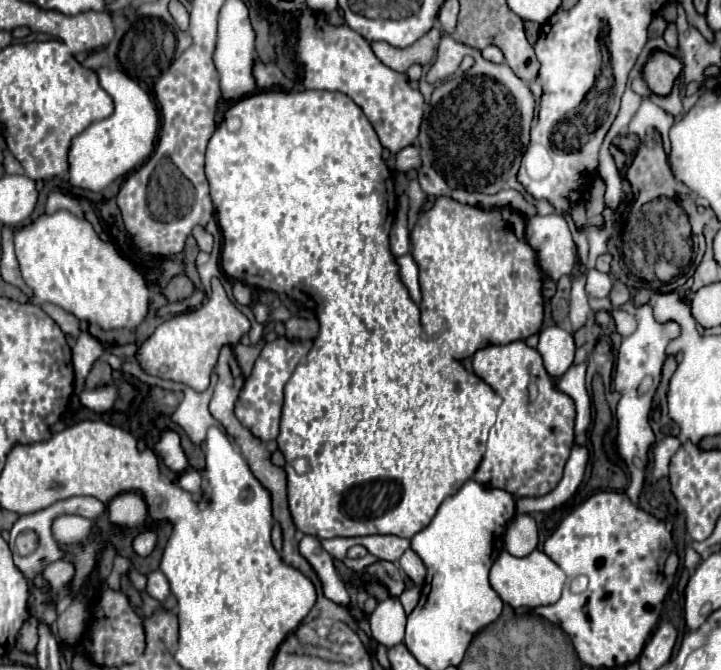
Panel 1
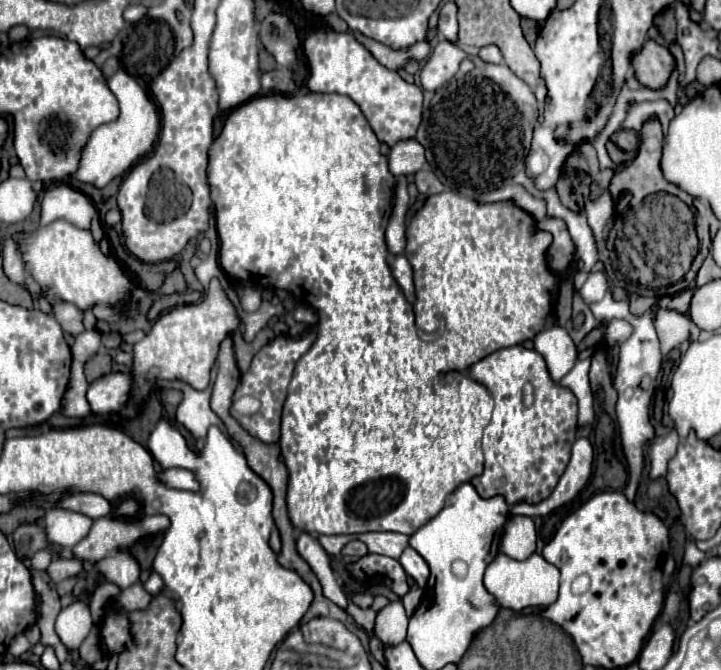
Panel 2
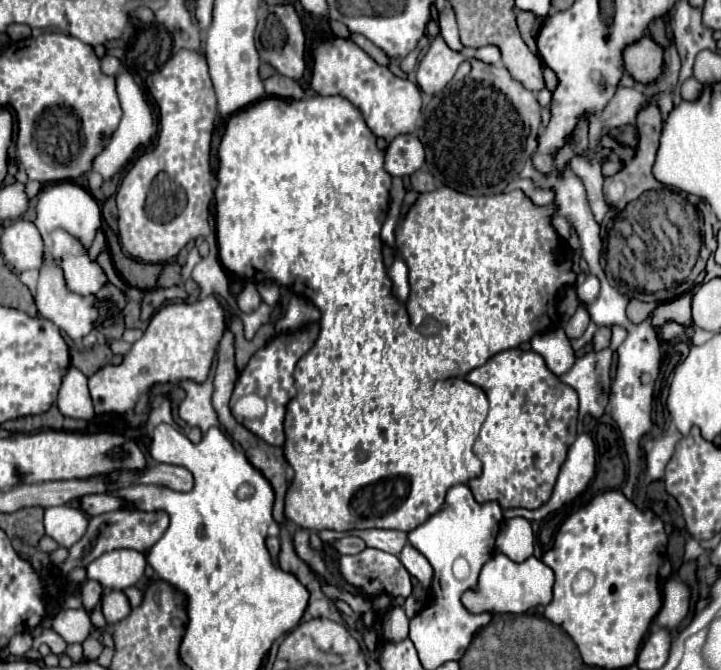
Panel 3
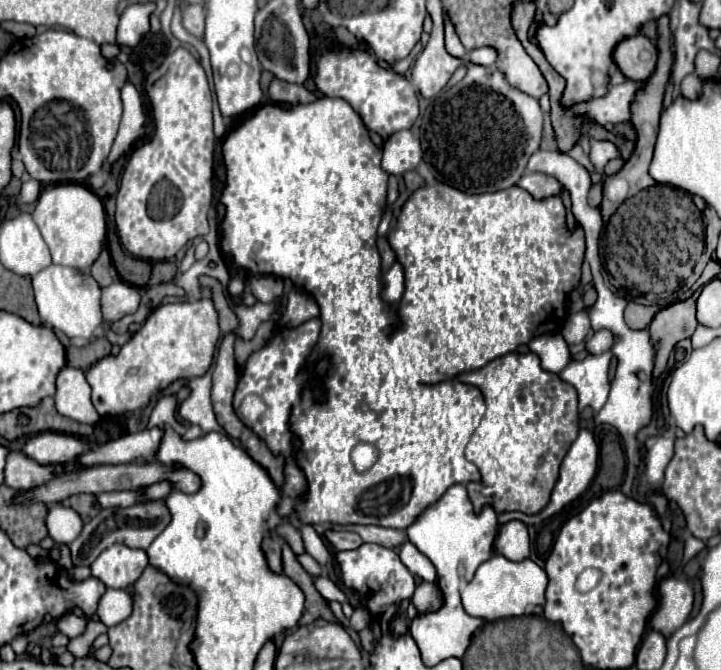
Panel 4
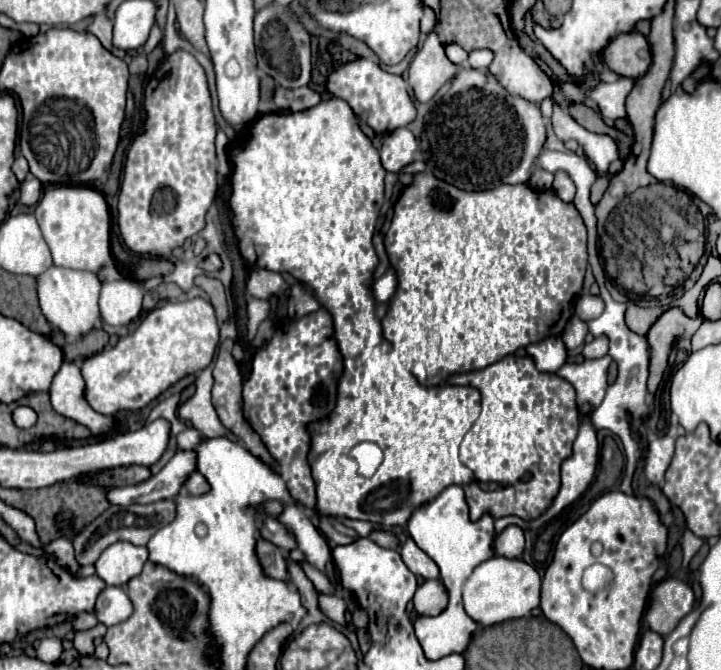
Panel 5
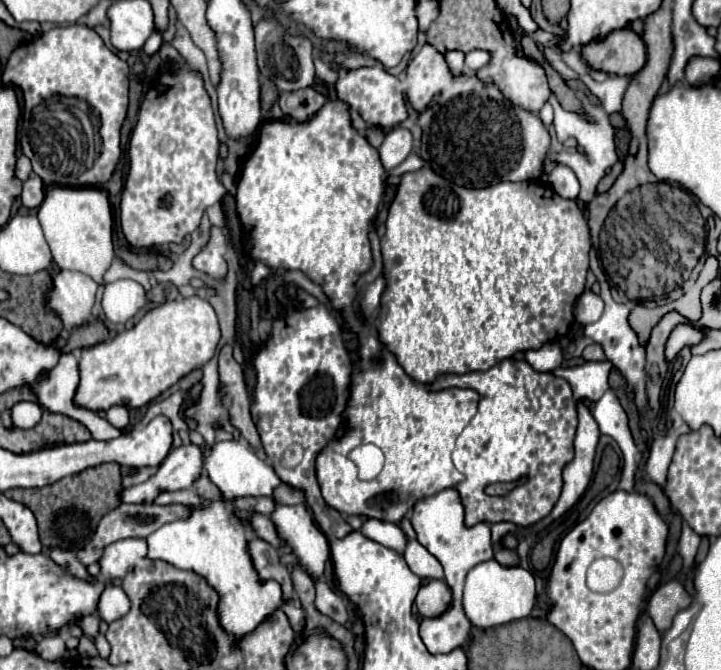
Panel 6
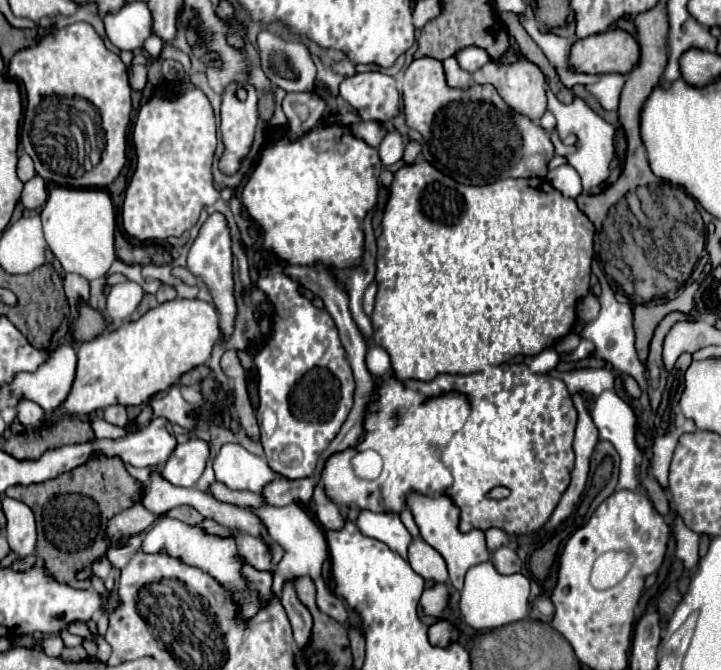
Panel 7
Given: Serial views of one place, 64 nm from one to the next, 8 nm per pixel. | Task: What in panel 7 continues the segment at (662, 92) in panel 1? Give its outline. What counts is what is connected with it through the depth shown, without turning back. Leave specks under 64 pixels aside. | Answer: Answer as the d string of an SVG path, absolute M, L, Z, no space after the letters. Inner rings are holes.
M612 28L604 34L594 34L594 36L574 42L570 50L570 62L576 70L586 72L586 74L608 74L608 72L628 74L640 62L640 44L636 42L632 34L620 28Z

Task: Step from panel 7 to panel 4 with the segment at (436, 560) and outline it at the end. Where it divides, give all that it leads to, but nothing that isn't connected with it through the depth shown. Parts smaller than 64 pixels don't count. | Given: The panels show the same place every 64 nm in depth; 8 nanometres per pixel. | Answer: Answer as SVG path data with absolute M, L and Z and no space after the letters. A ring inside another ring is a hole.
M404 542L404 546L400 548L400 560L402 560L402 564L414 576L422 578L424 582L434 582L436 580L436 568L434 568L434 564L412 542Z

